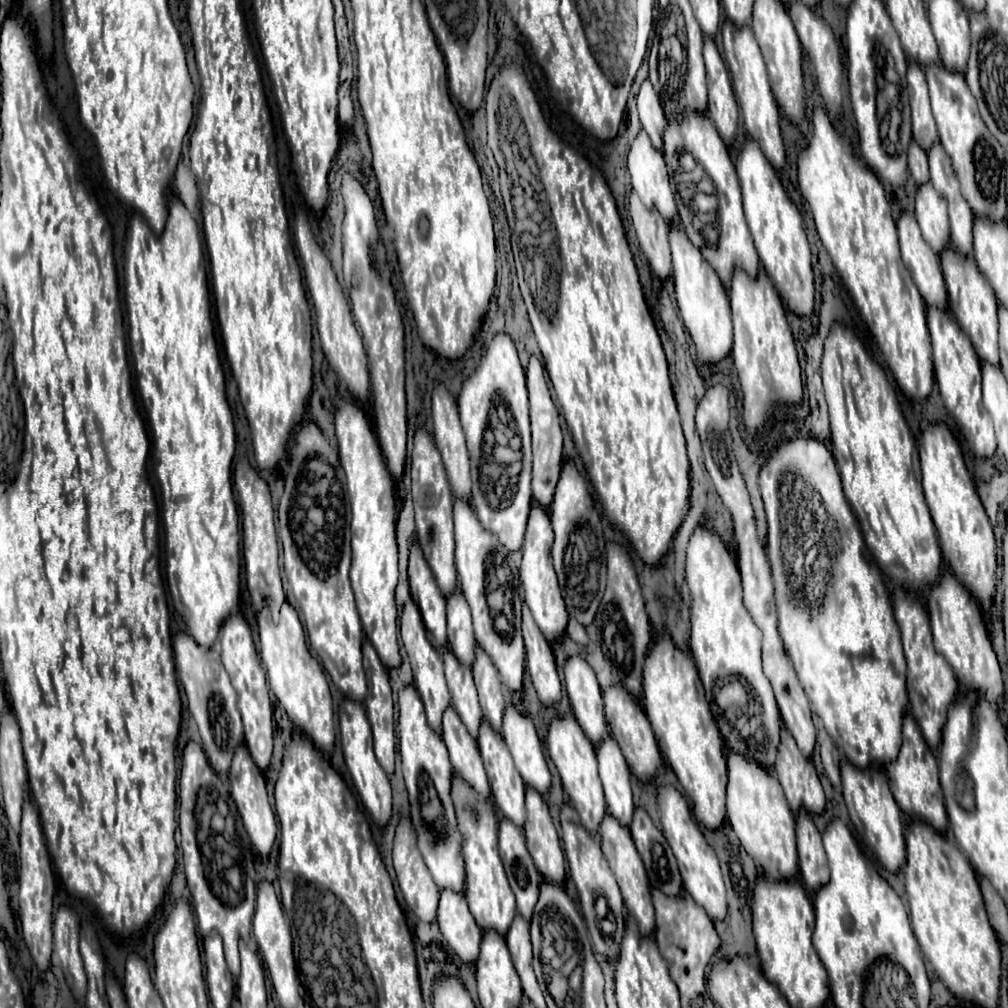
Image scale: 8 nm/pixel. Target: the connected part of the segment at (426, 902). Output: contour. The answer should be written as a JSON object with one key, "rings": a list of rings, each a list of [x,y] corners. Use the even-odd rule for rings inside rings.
{"rings":[[[403,818],[395,832],[395,846],[393,846],[393,867],[397,872],[397,882],[403,892],[403,898],[409,906],[409,910],[421,920],[421,922],[433,922],[437,904],[439,904],[439,888],[435,888],[435,882],[431,880],[431,874],[427,872],[427,866],[423,864],[423,856],[419,856],[419,850],[415,848],[415,832],[411,832],[411,820]]]}

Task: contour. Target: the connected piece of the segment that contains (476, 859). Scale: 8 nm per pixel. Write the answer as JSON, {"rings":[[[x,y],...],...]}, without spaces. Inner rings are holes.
{"rings":[[[459,776],[453,778],[451,798],[459,820],[459,830],[465,836],[463,858],[465,858],[465,870],[467,870],[467,886],[463,894],[469,902],[469,910],[481,930],[495,930],[501,936],[505,936],[515,916],[515,896],[507,882],[503,864],[499,860],[499,848],[495,840],[495,828],[499,828],[499,820],[497,820],[495,806],[487,804],[487,800],[479,800],[479,796],[475,796],[475,792],[471,792],[471,788],[467,788],[467,784],[459,780]]]}

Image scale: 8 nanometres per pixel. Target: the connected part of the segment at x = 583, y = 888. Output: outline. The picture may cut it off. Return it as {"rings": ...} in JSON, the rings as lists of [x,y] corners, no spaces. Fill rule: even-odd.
{"rings":[[[565,804],[563,810],[561,810],[561,830],[563,830],[565,858],[569,862],[569,872],[571,872],[571,878],[575,882],[575,886],[577,886],[577,892],[579,892],[579,902],[581,902],[583,916],[585,916],[585,922],[587,922],[587,928],[589,928],[593,950],[603,954],[603,956],[607,956],[607,960],[613,960],[613,958],[617,958],[617,952],[619,952],[619,942],[621,942],[621,936],[623,936],[623,914],[625,914],[625,906],[623,906],[623,898],[621,898],[619,886],[615,884],[615,878],[611,876],[611,868],[607,868],[607,860],[605,860],[599,844],[579,824],[579,816],[577,816],[577,812],[569,804]],[[599,896],[605,896],[607,906],[611,908],[611,912],[617,918],[617,930],[613,932],[613,936],[609,940],[605,940],[601,936],[601,932],[599,932],[599,928],[595,924],[595,900]]]}

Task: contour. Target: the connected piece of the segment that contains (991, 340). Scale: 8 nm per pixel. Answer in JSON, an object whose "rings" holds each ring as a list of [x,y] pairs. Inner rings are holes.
{"rings":[[[951,246],[947,252],[943,252],[941,258],[941,270],[949,294],[949,308],[961,326],[961,330],[969,336],[977,356],[981,362],[989,362],[993,366],[999,364],[999,350],[997,350],[997,304],[995,296],[991,296],[991,288],[987,288],[987,280],[979,276],[979,268],[975,268],[975,260],[959,260],[955,252],[951,252]]]}

